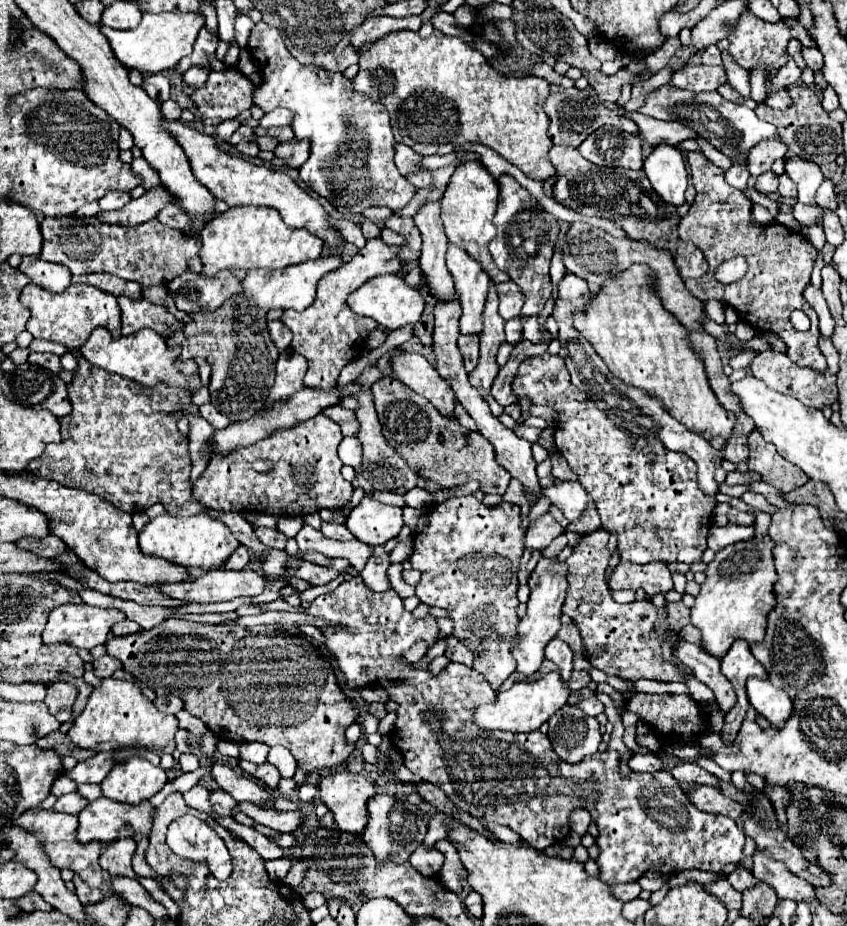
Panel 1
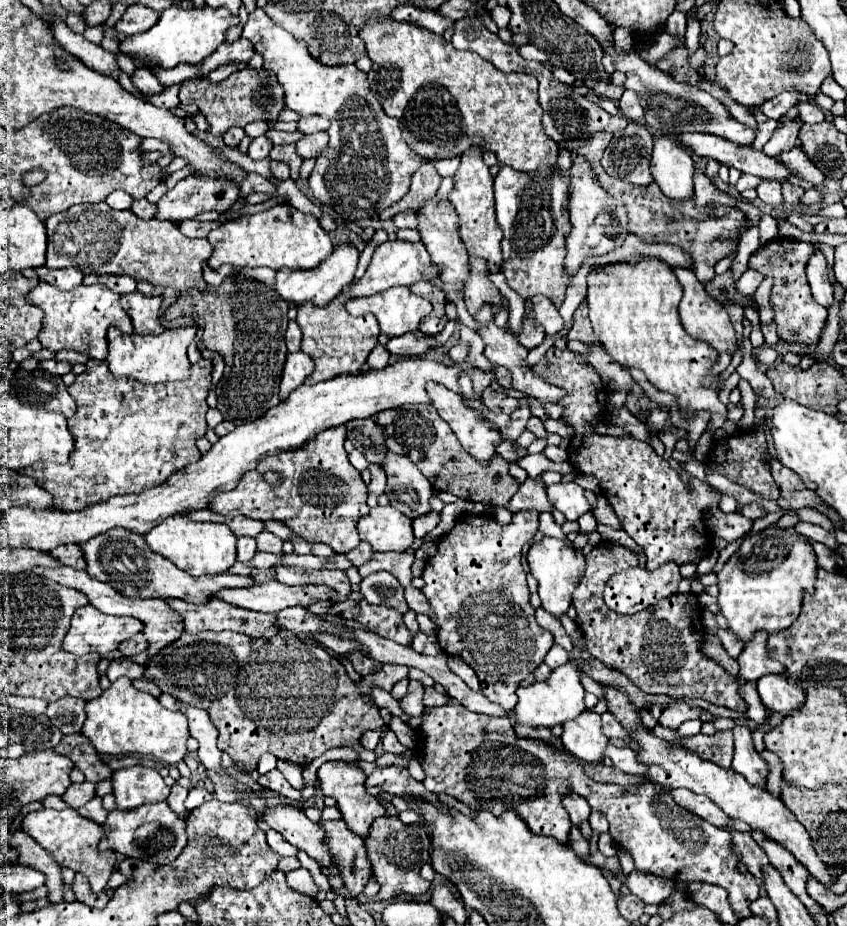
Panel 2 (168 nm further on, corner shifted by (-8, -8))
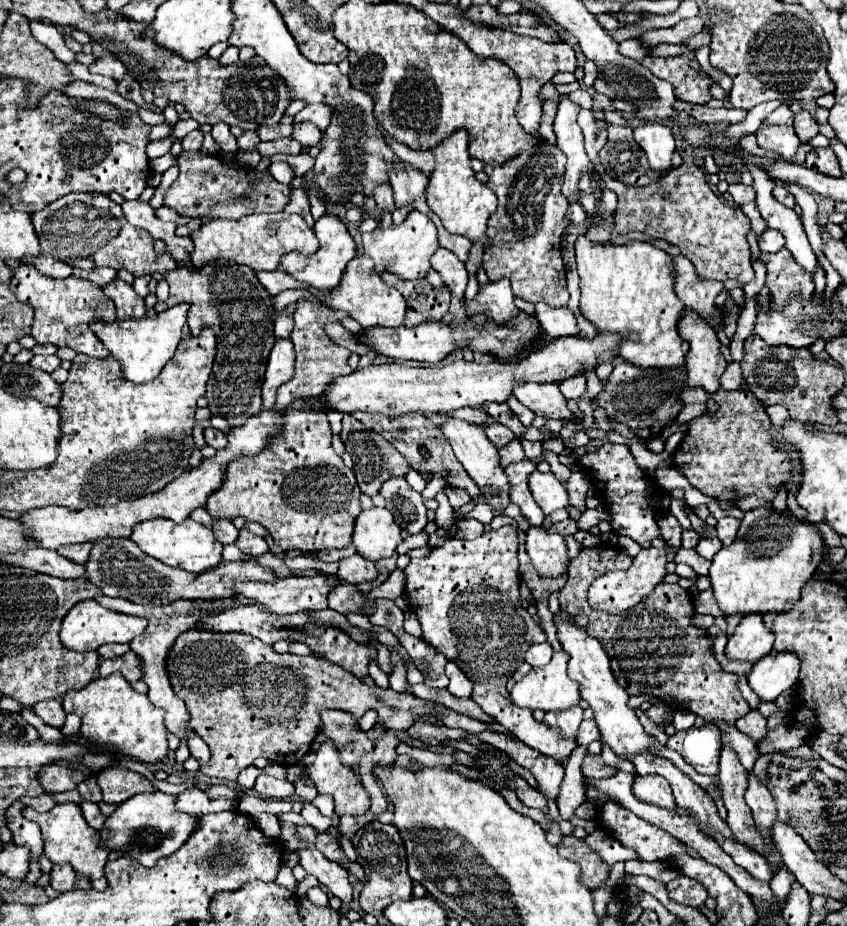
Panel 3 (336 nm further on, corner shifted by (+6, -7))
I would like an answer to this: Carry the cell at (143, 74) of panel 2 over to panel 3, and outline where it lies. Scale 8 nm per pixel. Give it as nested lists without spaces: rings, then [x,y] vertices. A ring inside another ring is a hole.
[[[104,55],[104,57],[96,59],[96,63],[90,67],[90,71],[106,75],[106,77],[112,77],[116,81],[122,79],[128,73],[124,63],[120,63],[120,59],[116,59],[116,55]]]

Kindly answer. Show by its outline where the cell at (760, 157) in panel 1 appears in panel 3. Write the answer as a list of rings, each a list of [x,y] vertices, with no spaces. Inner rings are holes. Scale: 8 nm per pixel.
[[[782,103],[778,109],[774,109],[766,119],[764,119],[764,125],[770,127],[770,125],[792,125],[794,121],[794,113],[790,111],[790,107],[786,103]]]

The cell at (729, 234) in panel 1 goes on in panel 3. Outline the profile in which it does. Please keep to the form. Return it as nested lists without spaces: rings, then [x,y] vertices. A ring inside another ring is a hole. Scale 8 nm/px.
[[[782,247],[776,253],[760,253],[760,263],[766,267],[766,287],[772,295],[772,309],[782,311],[788,301],[808,301],[814,291],[814,281],[792,259],[790,251]]]

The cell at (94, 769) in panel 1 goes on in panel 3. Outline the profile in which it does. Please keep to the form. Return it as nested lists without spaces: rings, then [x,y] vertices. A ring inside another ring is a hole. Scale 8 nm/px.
[[[42,793],[40,797],[34,797],[34,799],[22,797],[20,801],[22,801],[26,807],[32,807],[32,809],[36,809],[36,811],[50,811],[50,809],[56,805],[56,799],[54,799],[50,793]]]

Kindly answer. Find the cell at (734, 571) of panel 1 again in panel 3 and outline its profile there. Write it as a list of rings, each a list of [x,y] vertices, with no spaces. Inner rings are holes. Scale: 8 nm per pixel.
[[[760,507],[760,509],[748,511],[744,515],[734,543],[720,549],[714,555],[708,577],[712,581],[714,599],[726,617],[728,615],[746,617],[752,613],[768,615],[768,613],[782,613],[782,611],[792,609],[792,605],[800,599],[800,591],[802,591],[804,583],[812,577],[812,573],[820,565],[820,561],[822,561],[822,537],[816,527],[812,527],[810,523],[798,521],[788,511],[778,513],[774,509]]]

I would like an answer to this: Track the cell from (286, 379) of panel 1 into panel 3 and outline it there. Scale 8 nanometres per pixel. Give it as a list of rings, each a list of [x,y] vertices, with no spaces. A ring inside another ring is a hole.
[[[276,339],[270,357],[266,379],[262,385],[262,407],[272,407],[276,403],[276,391],[282,383],[294,377],[294,347],[290,339]]]

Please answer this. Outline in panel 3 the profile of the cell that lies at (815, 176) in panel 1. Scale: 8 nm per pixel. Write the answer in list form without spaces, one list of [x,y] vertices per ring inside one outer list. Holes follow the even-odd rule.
[[[760,127],[756,131],[758,145],[766,151],[776,153],[778,157],[792,161],[800,147],[800,139],[794,133],[794,127]]]

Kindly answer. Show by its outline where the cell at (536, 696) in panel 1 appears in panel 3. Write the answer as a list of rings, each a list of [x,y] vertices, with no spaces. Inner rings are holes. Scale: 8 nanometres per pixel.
[[[566,651],[554,653],[552,661],[550,661],[546,667],[532,669],[524,679],[520,679],[520,681],[514,685],[514,689],[510,691],[512,701],[514,701],[518,707],[528,707],[528,709],[532,709],[532,711],[542,709],[544,713],[546,713],[546,711],[566,711],[566,709],[578,705],[578,703],[580,703],[580,687],[578,687],[578,683],[574,683],[574,681],[568,677],[566,665],[568,665],[568,653],[566,653]]]

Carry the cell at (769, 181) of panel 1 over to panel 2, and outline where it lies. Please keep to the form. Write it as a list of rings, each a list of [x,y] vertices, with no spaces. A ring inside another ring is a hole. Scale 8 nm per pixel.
[[[762,180],[758,186],[756,186],[756,192],[758,192],[758,198],[774,208],[778,208],[782,202],[782,194],[780,194],[780,182],[776,180]]]

